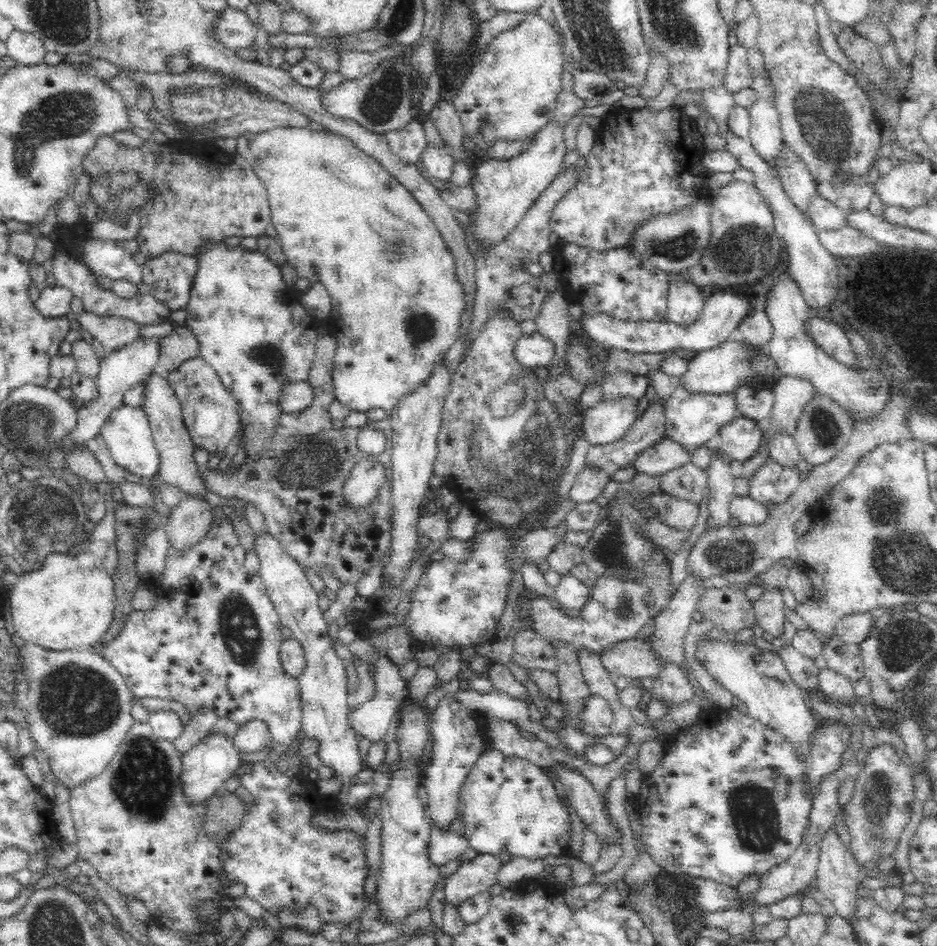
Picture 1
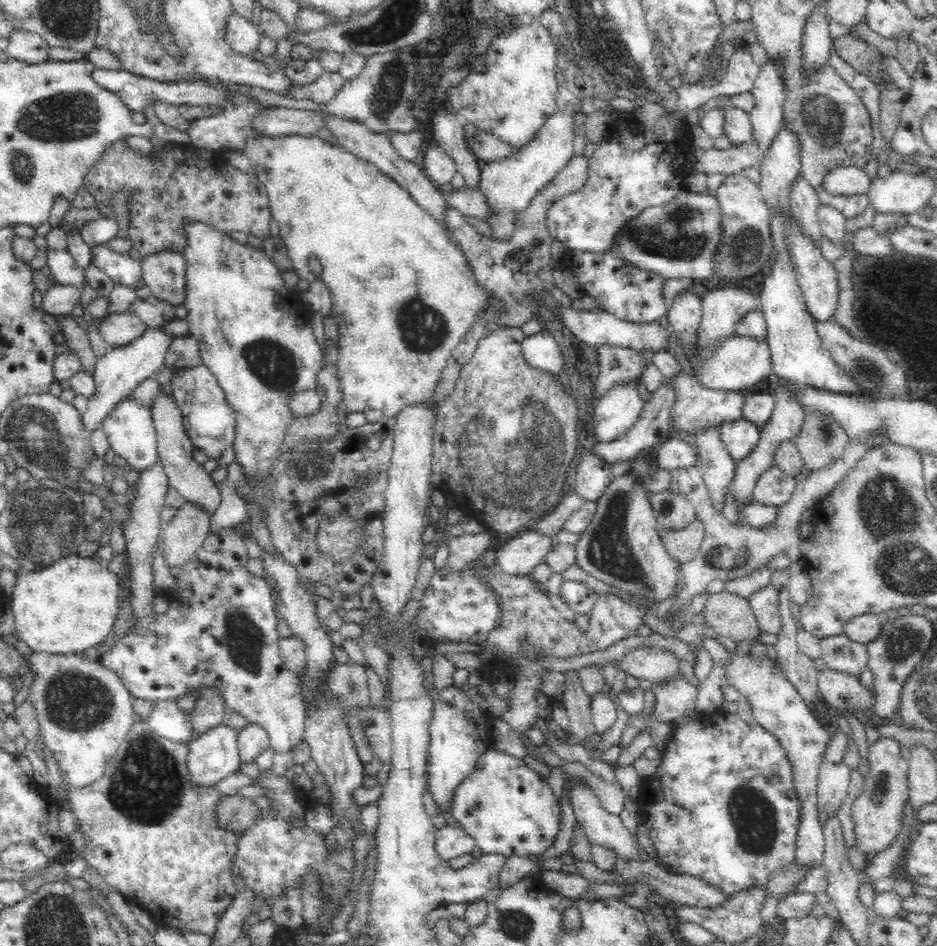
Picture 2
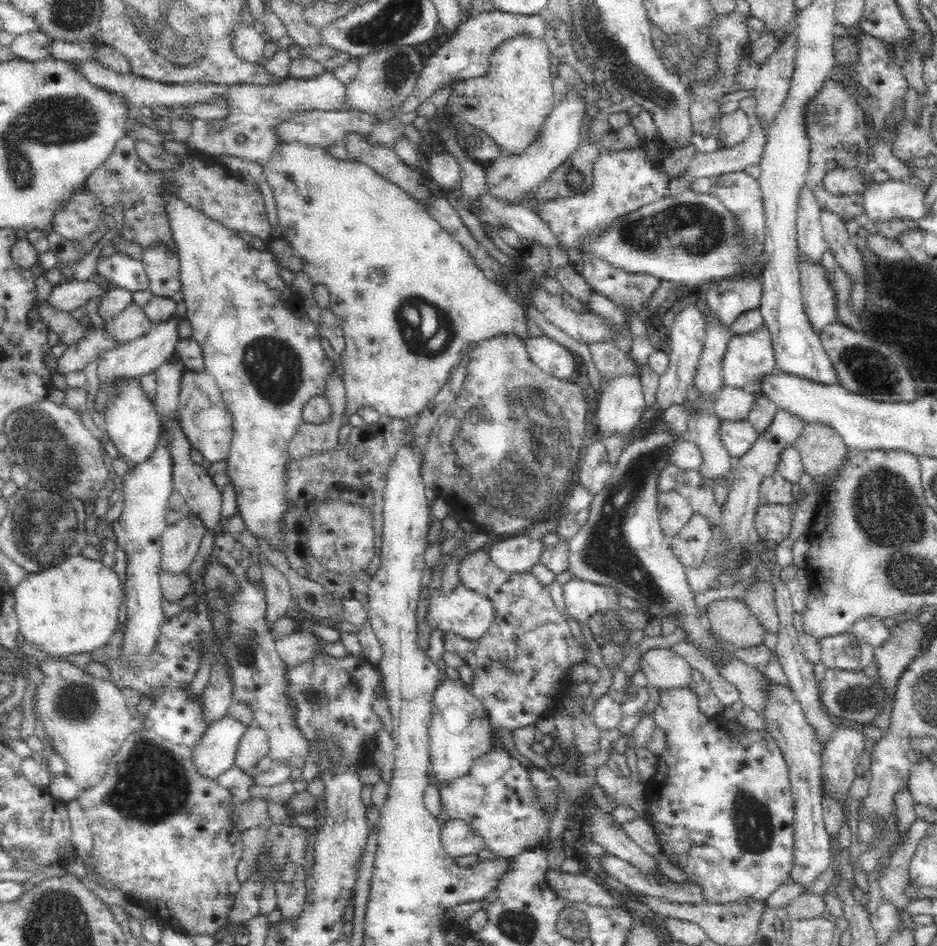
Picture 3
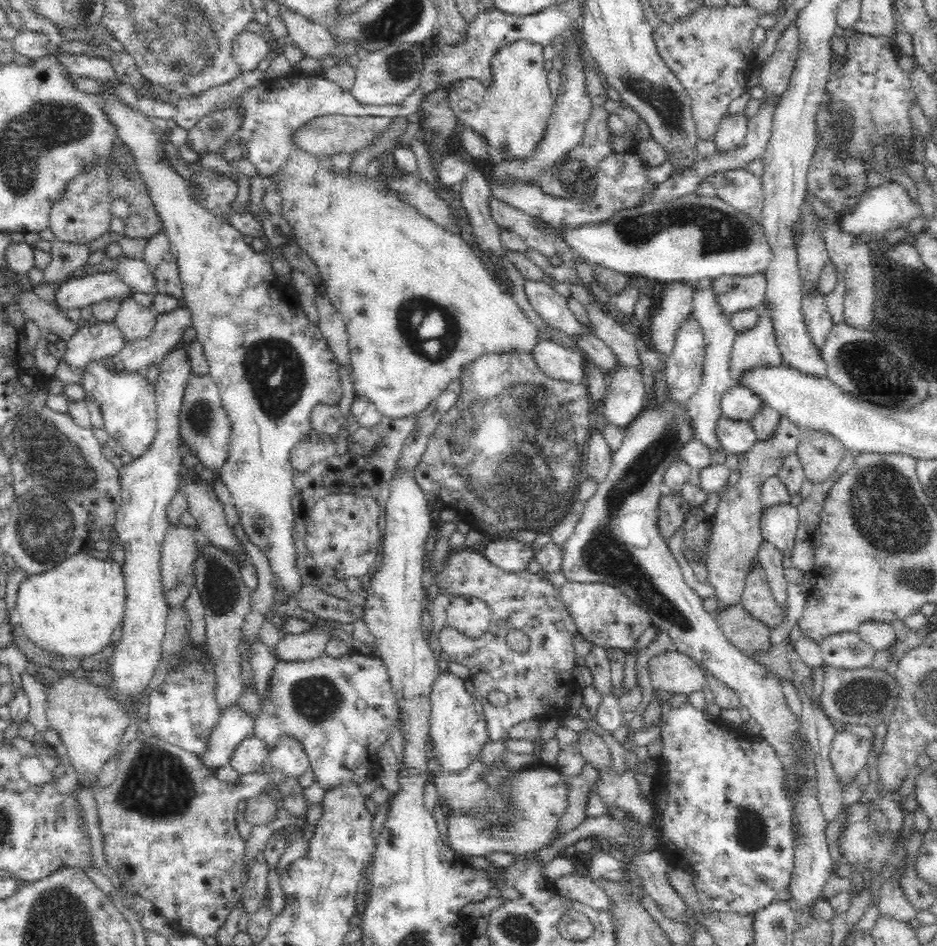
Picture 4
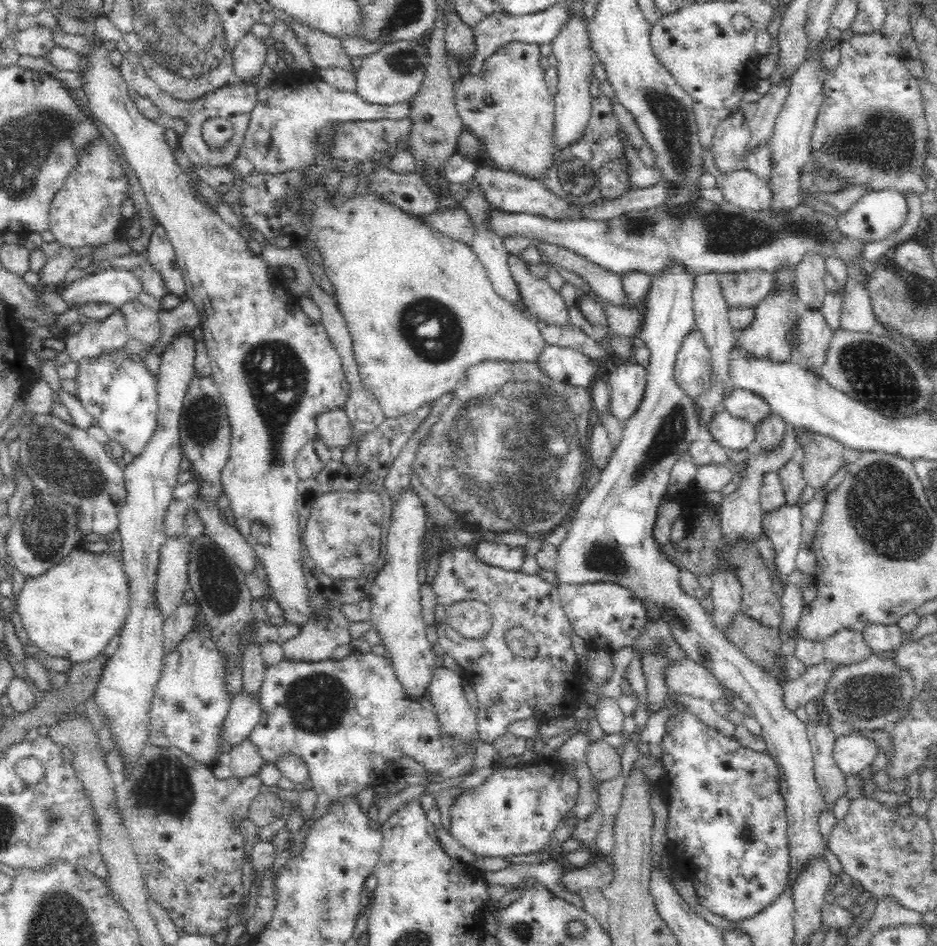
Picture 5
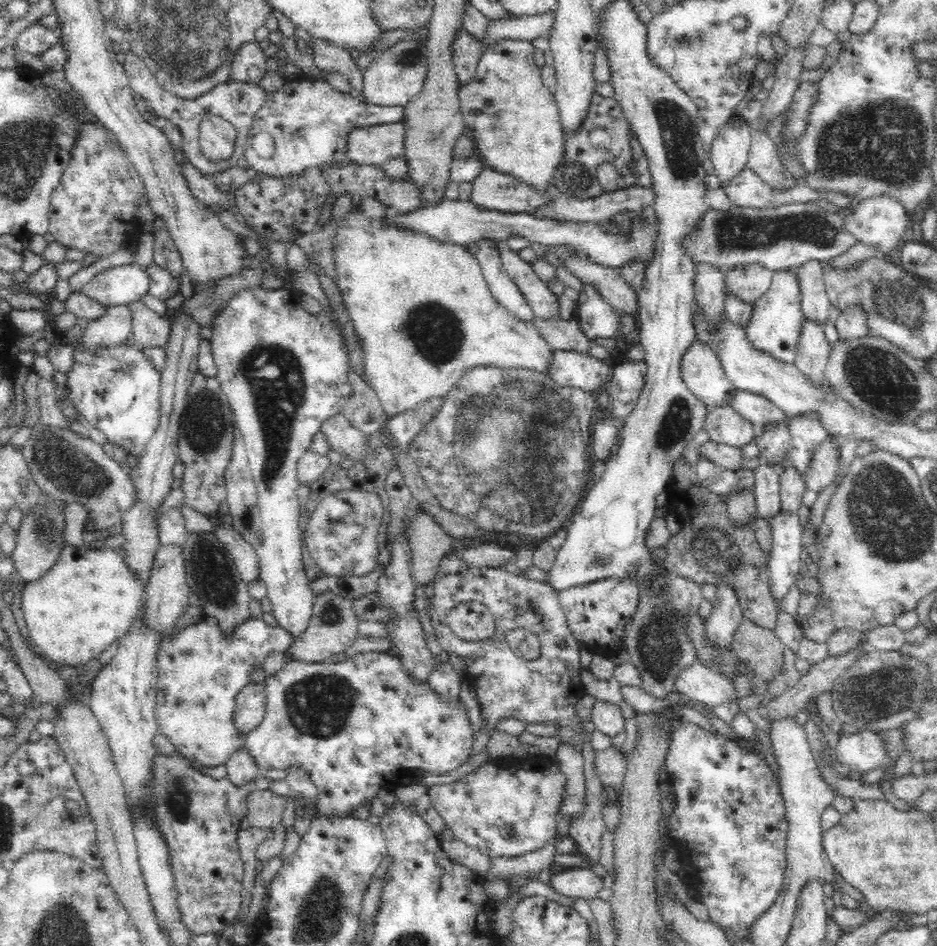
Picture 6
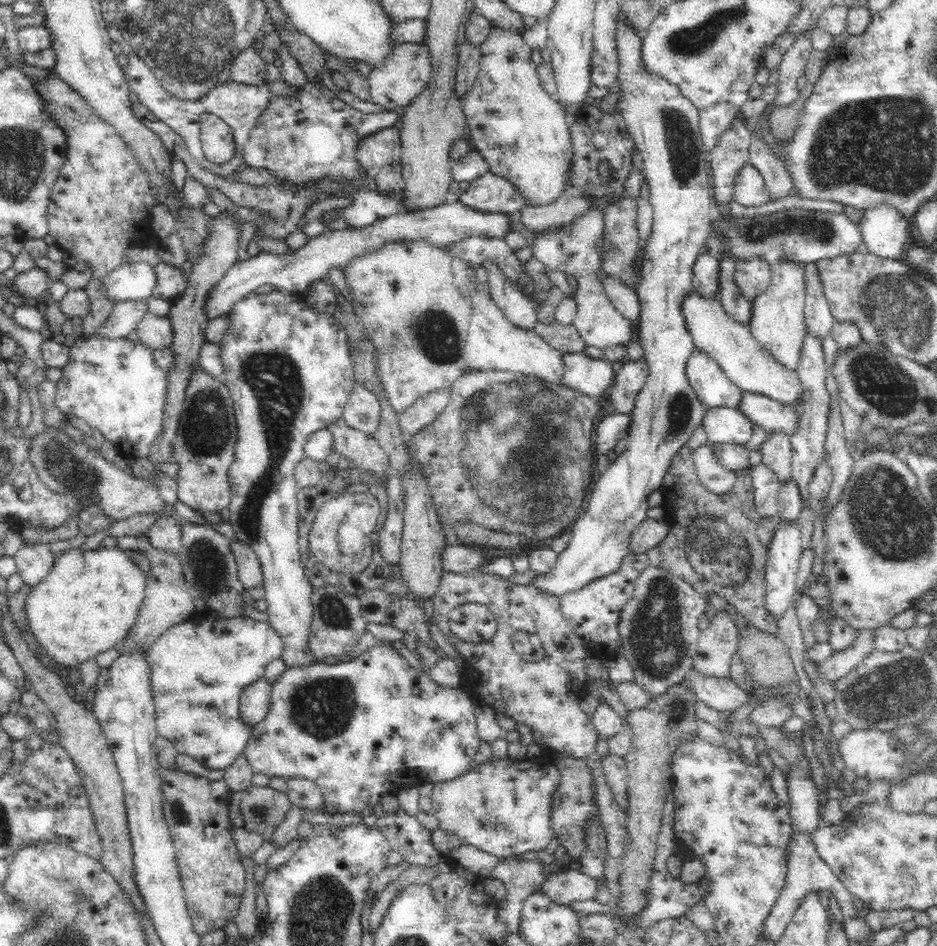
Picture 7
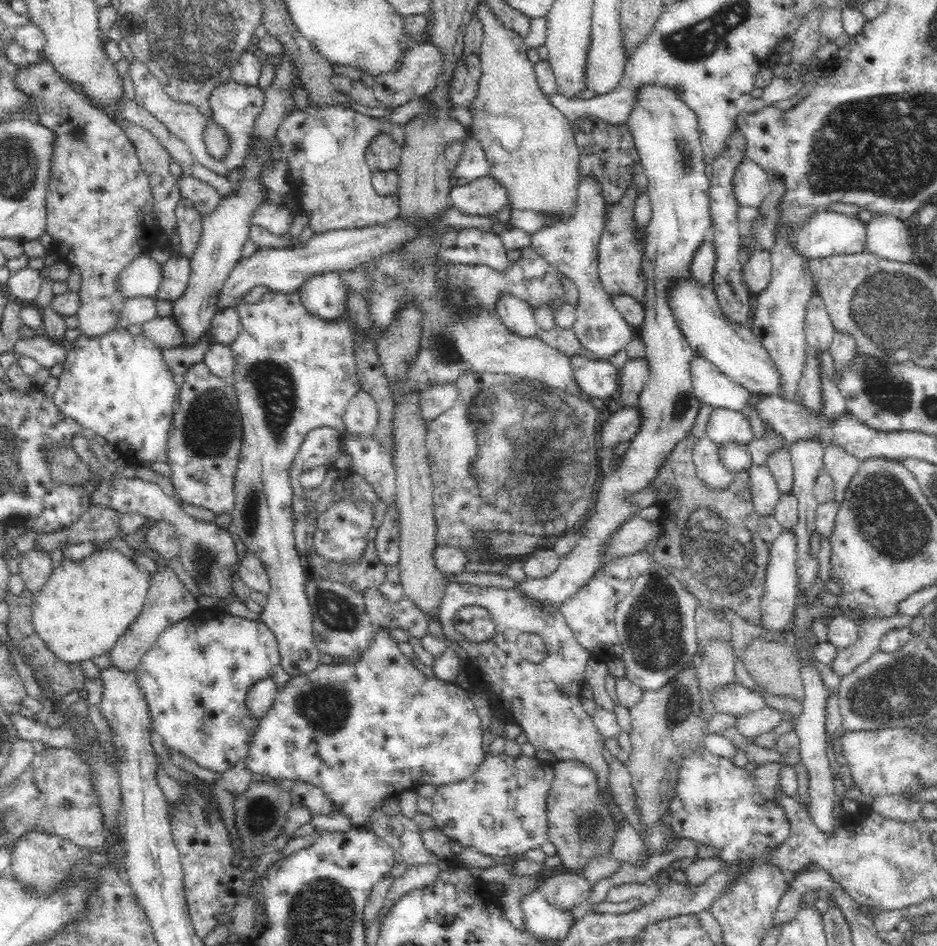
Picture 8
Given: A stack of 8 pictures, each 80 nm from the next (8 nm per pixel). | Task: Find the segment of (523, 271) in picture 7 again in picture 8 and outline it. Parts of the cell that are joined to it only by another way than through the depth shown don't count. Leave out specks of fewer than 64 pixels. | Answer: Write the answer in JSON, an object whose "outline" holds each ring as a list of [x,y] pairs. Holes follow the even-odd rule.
{"outline":[[[475,228],[462,232],[448,232],[441,240],[438,254],[445,262],[458,265],[485,265],[506,273],[514,263],[508,258],[507,248],[496,232],[482,232]]]}

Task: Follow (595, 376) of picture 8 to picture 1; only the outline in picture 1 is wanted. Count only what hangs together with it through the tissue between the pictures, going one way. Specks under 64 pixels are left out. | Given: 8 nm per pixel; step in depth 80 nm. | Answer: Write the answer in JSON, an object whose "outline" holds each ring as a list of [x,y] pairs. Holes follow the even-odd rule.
{"outline":[[[538,332],[532,335],[522,335],[514,346],[513,359],[522,367],[532,367],[536,370],[540,365],[549,366],[554,347]]]}

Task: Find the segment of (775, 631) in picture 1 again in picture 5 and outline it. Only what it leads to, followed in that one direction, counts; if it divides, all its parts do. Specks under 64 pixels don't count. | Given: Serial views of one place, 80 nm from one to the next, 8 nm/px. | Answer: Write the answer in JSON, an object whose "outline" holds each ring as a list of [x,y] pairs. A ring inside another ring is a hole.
{"outline":[[[786,423],[785,429],[779,443],[776,443],[771,449],[762,449],[754,447],[755,451],[743,461],[745,467],[741,472],[741,482],[738,487],[731,487],[726,490],[720,506],[714,507],[708,505],[704,495],[699,498],[691,487],[683,492],[678,499],[684,503],[684,510],[688,513],[683,515],[686,521],[686,536],[673,544],[672,541],[663,546],[663,551],[668,557],[678,565],[678,568],[691,570],[696,576],[700,573],[708,573],[711,578],[710,594],[713,600],[713,610],[710,616],[713,618],[714,625],[722,631],[730,626],[738,610],[744,611],[746,615],[760,621],[764,626],[777,627],[783,619],[783,608],[777,594],[772,590],[769,577],[769,568],[762,562],[762,557],[758,553],[755,542],[763,536],[763,514],[760,506],[760,489],[762,480],[766,474],[778,473],[779,470],[788,462],[788,460],[797,457],[799,449],[800,433],[791,425]]]}

